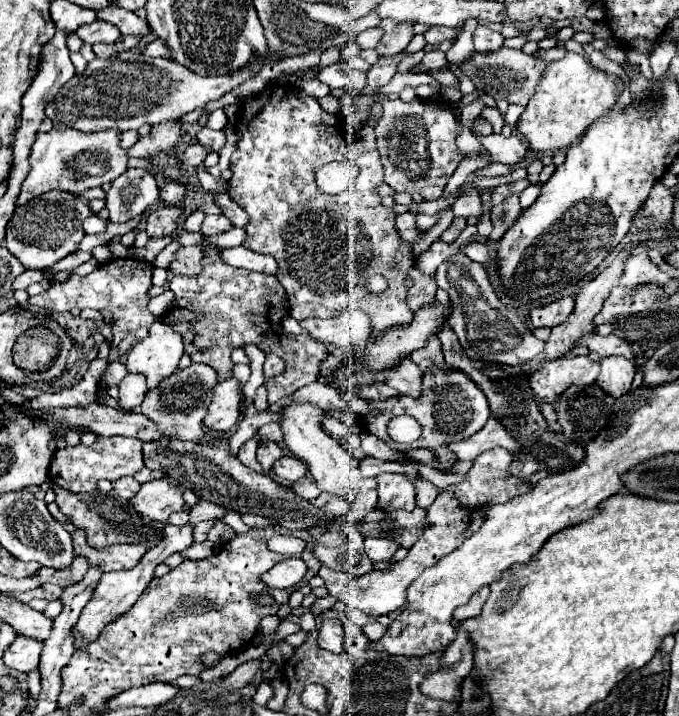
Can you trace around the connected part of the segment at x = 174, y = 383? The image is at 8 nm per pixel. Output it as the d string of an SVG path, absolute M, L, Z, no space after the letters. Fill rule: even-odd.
M189 365L179 373L175 371L169 379L163 379L155 389L147 391L145 415L155 425L161 425L161 435L201 443L205 437L201 419L203 413L207 413L207 401L211 401L215 385L215 369L211 369L209 365Z

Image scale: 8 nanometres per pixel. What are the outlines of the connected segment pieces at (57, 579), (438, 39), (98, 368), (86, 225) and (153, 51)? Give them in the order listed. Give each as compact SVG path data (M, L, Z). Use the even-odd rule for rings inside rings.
M76 557L70 568L55 570L53 568L41 567L35 572L41 575L41 581L54 582L62 588L80 582L89 570L89 563L85 557Z
M435 25L435 27L429 27L429 31L425 33L425 39L431 45L441 45L443 41L455 37L455 33L457 33L457 29L447 29L447 27L437 27Z
M95 359L95 361L91 361L85 377L71 389L39 395L21 407L23 409L43 409L43 407L59 407L59 405L89 405L91 401L97 399L99 377L105 371L105 367L107 367L107 361Z
M89 215L85 221L83 221L83 229L85 233L101 233L105 231L105 221L101 221L97 215Z
M155 39L153 42L145 46L143 55L147 57L164 57L167 55L168 49L164 43L159 39Z

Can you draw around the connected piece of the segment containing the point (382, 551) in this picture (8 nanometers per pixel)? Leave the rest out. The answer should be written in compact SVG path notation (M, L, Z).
M367 537L365 539L365 553L369 555L369 559L373 563L391 559L397 549L401 549L401 545L391 539L383 539L383 537Z

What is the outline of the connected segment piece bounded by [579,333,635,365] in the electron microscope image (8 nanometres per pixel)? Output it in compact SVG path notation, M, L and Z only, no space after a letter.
M591 333L587 337L583 337L579 343L587 343L591 351L599 353L599 357L611 357L611 355L621 355L625 357L627 361L631 361L635 365L635 353L631 351L631 345L617 337L617 335L607 335L607 337L601 337L597 333Z

